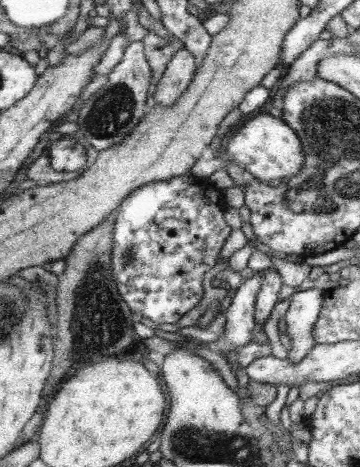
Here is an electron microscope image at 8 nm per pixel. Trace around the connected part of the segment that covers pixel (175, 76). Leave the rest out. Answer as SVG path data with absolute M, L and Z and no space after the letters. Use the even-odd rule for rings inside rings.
M186 48L179 49L170 60L153 95L156 103L165 106L176 103L176 99L192 82L199 67L196 56Z

